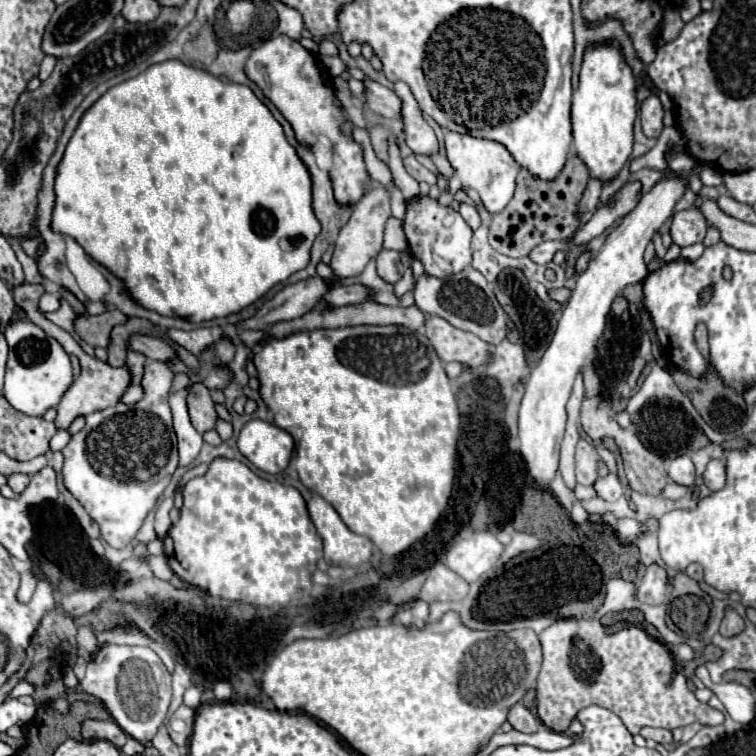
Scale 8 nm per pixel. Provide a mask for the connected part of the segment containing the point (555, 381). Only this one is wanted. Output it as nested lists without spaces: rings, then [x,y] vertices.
[[[668,175],[666,179],[656,183],[650,193],[644,193],[636,209],[628,213],[620,221],[620,225],[612,229],[604,245],[588,263],[588,269],[578,277],[576,289],[564,307],[562,319],[558,321],[556,335],[548,351],[544,353],[544,357],[528,377],[526,393],[522,397],[522,407],[520,407],[520,419],[518,419],[520,453],[524,457],[528,475],[534,479],[536,487],[540,489],[548,489],[550,481],[554,481],[558,473],[558,455],[560,455],[560,443],[562,443],[564,425],[566,425],[566,403],[570,399],[574,379],[580,367],[584,365],[584,361],[590,355],[594,355],[594,345],[604,331],[606,315],[616,295],[626,285],[638,283],[648,275],[646,263],[642,259],[644,249],[650,243],[652,235],[672,215],[676,201],[684,193],[684,185],[686,185],[686,177]]]

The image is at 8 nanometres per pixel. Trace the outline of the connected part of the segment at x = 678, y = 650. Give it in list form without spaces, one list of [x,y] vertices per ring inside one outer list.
[[[680,643],[680,645],[674,645],[672,653],[674,653],[676,661],[680,661],[680,663],[686,663],[686,661],[692,661],[692,659],[696,657],[694,649],[692,649],[690,645],[686,645],[686,643]]]

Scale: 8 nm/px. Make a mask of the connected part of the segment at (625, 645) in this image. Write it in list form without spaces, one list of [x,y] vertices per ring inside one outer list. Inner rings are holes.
[[[560,619],[540,633],[540,643],[544,661],[536,685],[538,717],[546,727],[558,733],[568,733],[568,727],[576,719],[578,711],[590,705],[600,705],[616,713],[632,735],[646,725],[672,731],[690,723],[712,727],[724,721],[724,715],[708,705],[711,691],[696,676],[692,678],[696,687],[695,695],[704,703],[694,707],[686,705],[686,701],[678,703],[674,699],[668,687],[672,681],[674,659],[660,641],[652,639],[640,627],[628,627],[620,633],[606,635],[604,627],[596,619]],[[580,643],[590,649],[590,653],[596,657],[594,661],[590,657],[584,663],[578,661],[574,647]]]

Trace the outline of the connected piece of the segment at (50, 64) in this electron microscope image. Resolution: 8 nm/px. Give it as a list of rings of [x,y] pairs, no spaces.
[[[46,55],[46,57],[44,57],[44,61],[42,61],[42,65],[40,65],[38,79],[40,79],[40,81],[46,81],[46,79],[50,77],[50,73],[54,71],[54,65],[56,65],[56,57],[50,57],[50,55]]]

